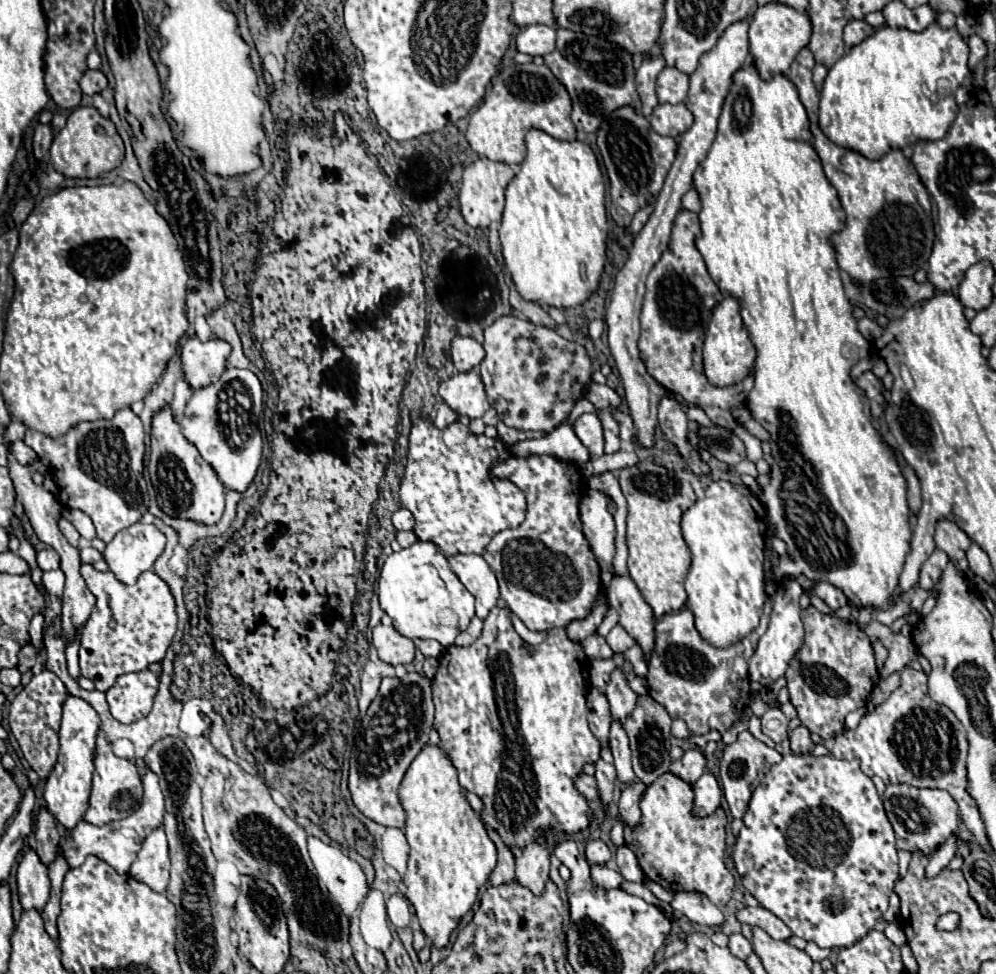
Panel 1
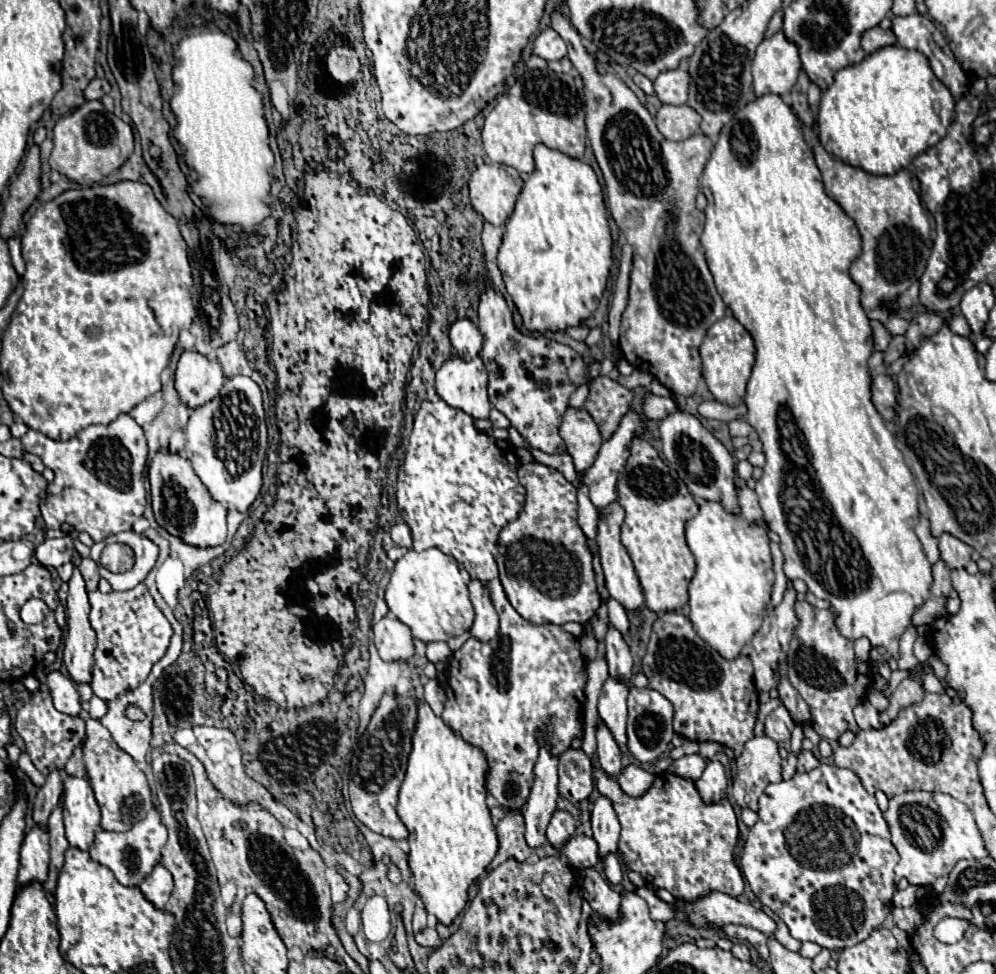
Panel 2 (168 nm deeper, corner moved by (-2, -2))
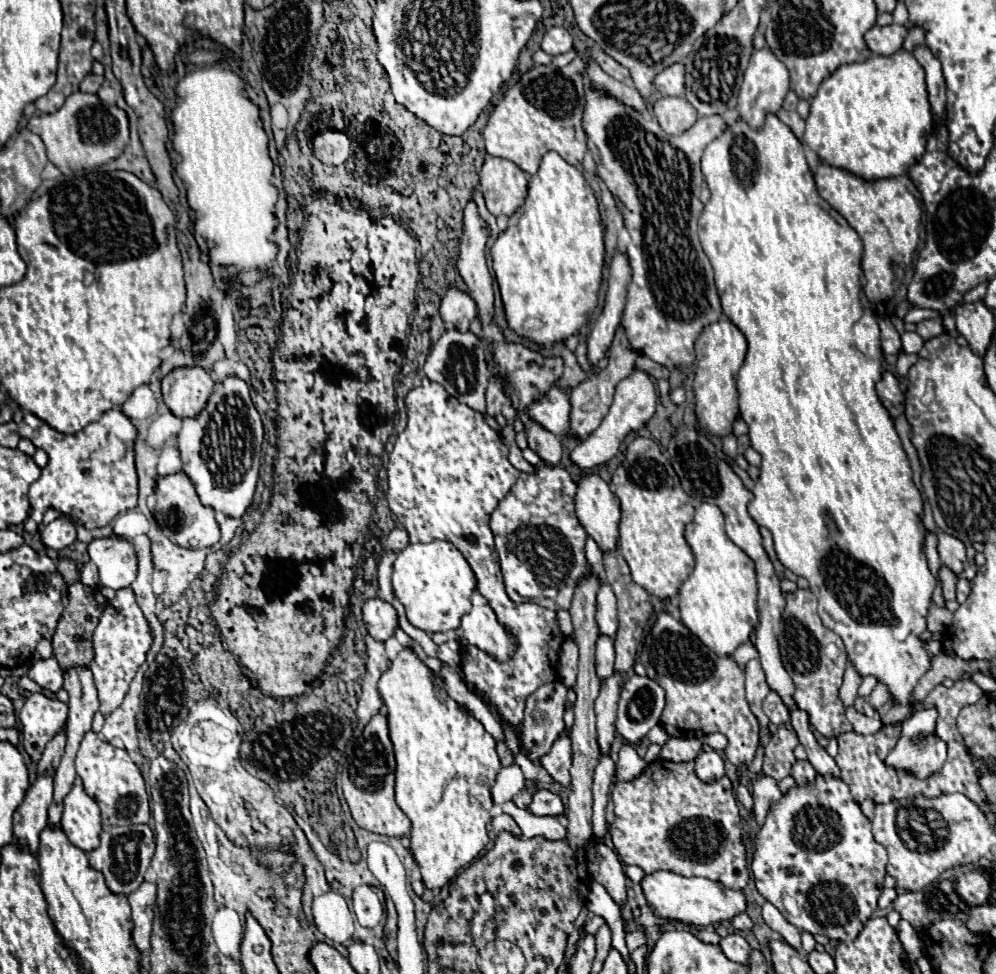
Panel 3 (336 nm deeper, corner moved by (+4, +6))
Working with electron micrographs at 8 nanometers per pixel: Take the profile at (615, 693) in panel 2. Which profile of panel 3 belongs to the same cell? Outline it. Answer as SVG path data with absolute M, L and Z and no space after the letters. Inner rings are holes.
M600 635L596 641L596 671L600 679L614 673L614 641L608 635Z

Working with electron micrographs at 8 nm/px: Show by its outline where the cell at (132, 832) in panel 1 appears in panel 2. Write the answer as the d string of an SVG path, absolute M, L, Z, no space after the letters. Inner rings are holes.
M156 807L150 809L150 813L134 823L128 831L122 833L114 833L114 831L104 831L98 829L96 831L96 839L92 843L92 847L88 849L90 857L102 865L106 865L108 869L114 871L116 879L122 885L140 885L140 881L152 871L152 867L160 861L160 849L166 843L166 827L162 825L162 817L158 813Z

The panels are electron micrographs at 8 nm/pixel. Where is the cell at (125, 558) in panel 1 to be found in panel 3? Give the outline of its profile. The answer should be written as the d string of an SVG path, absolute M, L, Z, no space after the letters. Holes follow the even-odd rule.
M94 539L88 545L88 553L100 571L98 585L118 591L136 579L136 553L126 539Z

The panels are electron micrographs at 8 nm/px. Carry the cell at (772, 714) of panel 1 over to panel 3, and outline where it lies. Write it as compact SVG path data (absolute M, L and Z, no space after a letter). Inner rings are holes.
M770 691L768 697L764 699L764 713L770 717L770 721L774 725L790 725L790 713L788 707L784 705L784 701L780 699L780 695L776 691Z

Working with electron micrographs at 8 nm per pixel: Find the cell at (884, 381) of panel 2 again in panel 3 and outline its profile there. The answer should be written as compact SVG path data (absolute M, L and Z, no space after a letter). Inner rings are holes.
M884 371L882 379L876 385L876 391L878 391L880 399L886 403L886 407L890 409L890 415L894 419L904 413L904 393L900 389L900 381L896 379L896 375Z

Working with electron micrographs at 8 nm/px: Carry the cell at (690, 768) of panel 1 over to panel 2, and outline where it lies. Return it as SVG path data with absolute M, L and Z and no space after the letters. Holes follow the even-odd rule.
M684 755L684 757L676 759L666 771L674 773L674 775L680 775L684 779L696 781L702 775L704 769L706 769L706 761L700 755Z

